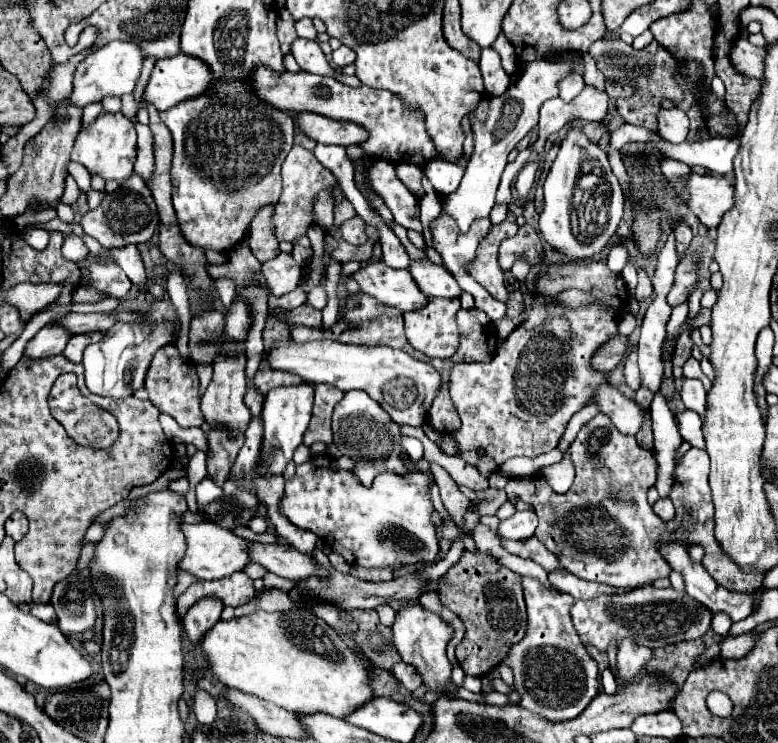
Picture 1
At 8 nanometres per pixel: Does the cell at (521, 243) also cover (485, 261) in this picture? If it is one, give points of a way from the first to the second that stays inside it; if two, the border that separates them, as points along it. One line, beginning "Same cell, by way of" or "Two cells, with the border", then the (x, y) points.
Two cells, with the border (508, 275), (504, 274), (499, 265), (498, 248), (505, 239), (514, 237), (519, 227)

